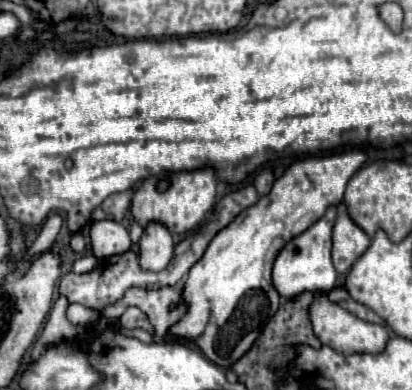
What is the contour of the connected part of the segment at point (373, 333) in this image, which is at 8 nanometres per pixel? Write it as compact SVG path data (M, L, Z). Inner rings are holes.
M326 294L314 296L314 300L310 304L310 322L314 326L314 334L318 336L318 340L322 344L334 348L340 354L354 354L354 352L370 352L370 354L374 354L374 352L382 352L388 338L390 338L390 332L384 326L356 318L354 314L346 312L336 302L330 302Z

